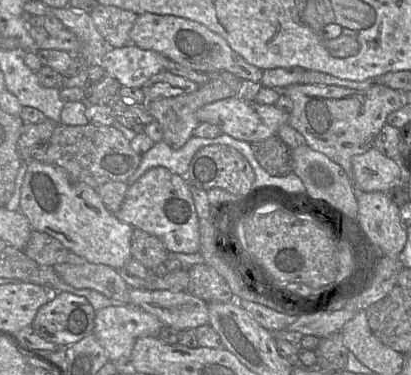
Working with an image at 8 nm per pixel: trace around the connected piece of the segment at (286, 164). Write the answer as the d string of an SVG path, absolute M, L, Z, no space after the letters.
M278 136L250 144L259 165L272 176L286 176L293 172L291 148Z

